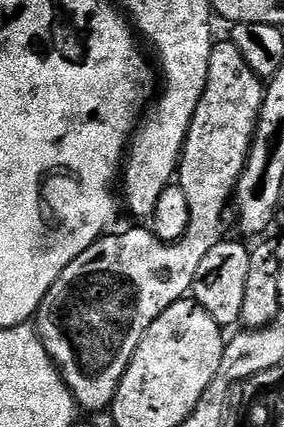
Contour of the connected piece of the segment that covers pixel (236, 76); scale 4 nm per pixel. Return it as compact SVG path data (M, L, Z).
M222 40L215 41L212 52L208 56L208 84L204 84L204 96L200 96L200 104L196 104L196 116L192 116L192 124L188 128L188 136L182 149L182 159L178 161L177 181L182 184L190 182L190 186L188 185L190 223L186 229L186 235L179 242L164 243L159 242L153 233L150 232L146 232L143 238L121 238L120 235L114 234L115 232L107 233L94 242L92 248L80 252L80 256L76 256L76 260L72 260L72 264L68 264L68 268L64 268L64 272L60 272L56 284L52 284L52 288L44 296L42 303L38 305L38 313L36 315L38 338L44 344L48 356L54 362L54 367L58 370L58 374L64 384L70 389L70 395L74 397L75 407L79 411L109 411L113 407L116 388L120 388L120 380L124 376L124 372L128 368L128 364L132 360L132 356L136 352L136 348L140 344L144 332L148 332L152 320L156 320L156 316L160 316L160 312L164 312L172 304L176 304L181 298L187 297L193 291L194 281L196 280L196 268L200 268L200 260L204 260L204 256L208 256L208 252L212 252L212 248L216 248L216 244L223 241L222 217L226 214L226 206L228 210L228 207L231 205L234 192L238 189L238 181L244 172L244 164L248 160L248 152L254 139L258 117L262 111L263 93L263 79L259 78L256 72L252 72L252 68L248 68L248 60L244 60L244 56L240 56L240 50L236 48L236 44L229 40L223 40L223 42Z

